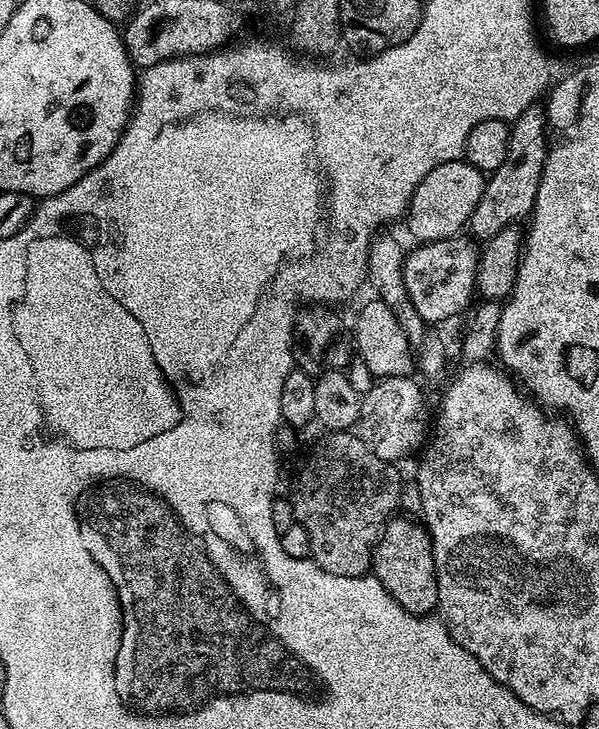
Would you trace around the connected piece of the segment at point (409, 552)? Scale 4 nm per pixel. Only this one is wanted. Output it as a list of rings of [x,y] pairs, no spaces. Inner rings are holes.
[[[393,518],[388,521],[383,537],[378,545],[379,551],[393,556],[396,560],[404,560],[397,568],[375,569],[374,575],[380,585],[390,593],[407,611],[426,616],[435,613],[438,608],[438,586],[436,585],[436,567],[432,553],[432,537],[419,523],[411,524],[408,520]]]

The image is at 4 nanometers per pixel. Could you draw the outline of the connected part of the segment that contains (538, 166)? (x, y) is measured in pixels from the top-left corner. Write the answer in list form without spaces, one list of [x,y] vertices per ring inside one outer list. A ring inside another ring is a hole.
[[[533,106],[522,110],[522,114],[518,114],[518,118],[511,121],[506,158],[502,166],[498,166],[498,170],[494,170],[487,177],[482,198],[478,206],[474,206],[474,214],[470,214],[466,225],[467,231],[472,231],[471,235],[477,241],[487,242],[503,228],[513,227],[520,222],[516,220],[522,219],[523,216],[525,219],[531,213],[538,196],[544,163],[548,157],[549,139],[550,132],[546,127],[546,112],[543,107]]]

